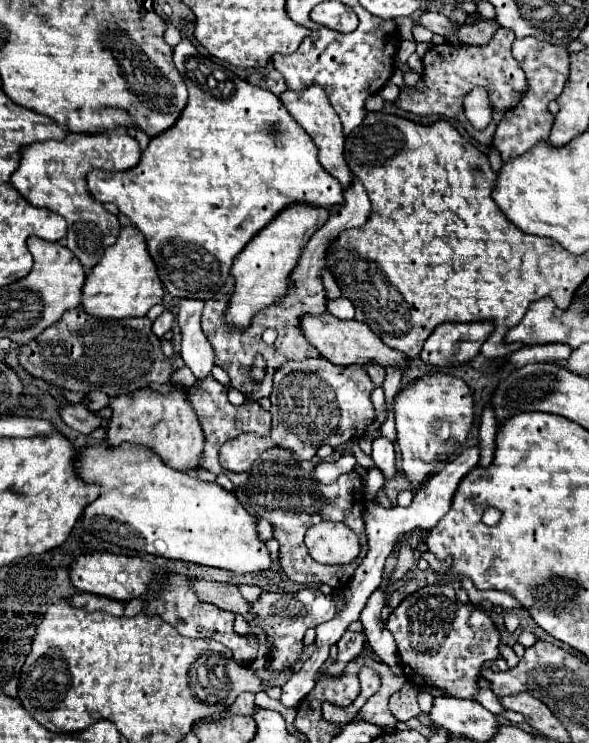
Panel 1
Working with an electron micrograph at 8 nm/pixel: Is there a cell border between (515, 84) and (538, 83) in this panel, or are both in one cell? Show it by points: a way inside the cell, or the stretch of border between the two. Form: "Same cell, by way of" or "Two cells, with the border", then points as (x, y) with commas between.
Two cells, with the border (501, 121), (503, 115), (509, 109), (517, 106), (517, 103), (521, 100), (528, 87), (525, 72), (521, 69), (519, 62), (513, 54), (513, 45)

